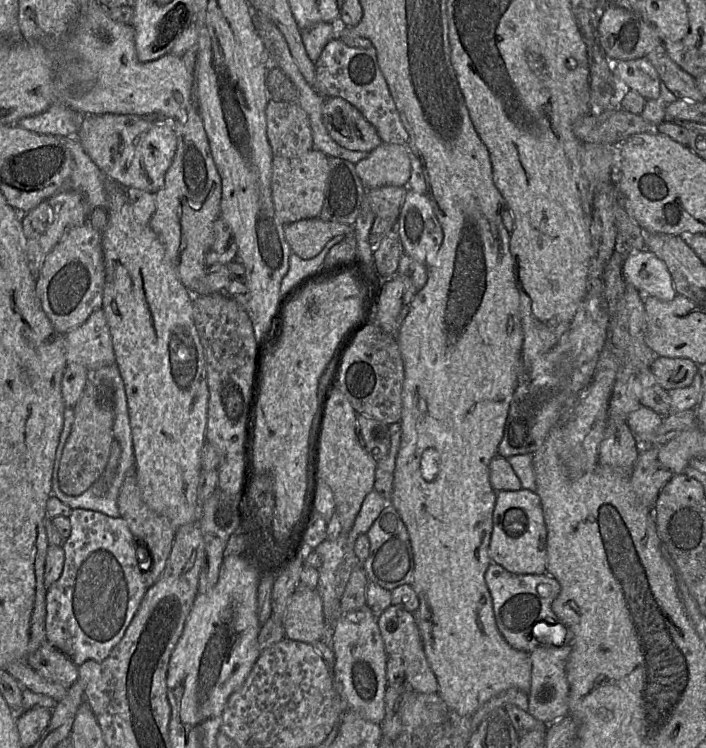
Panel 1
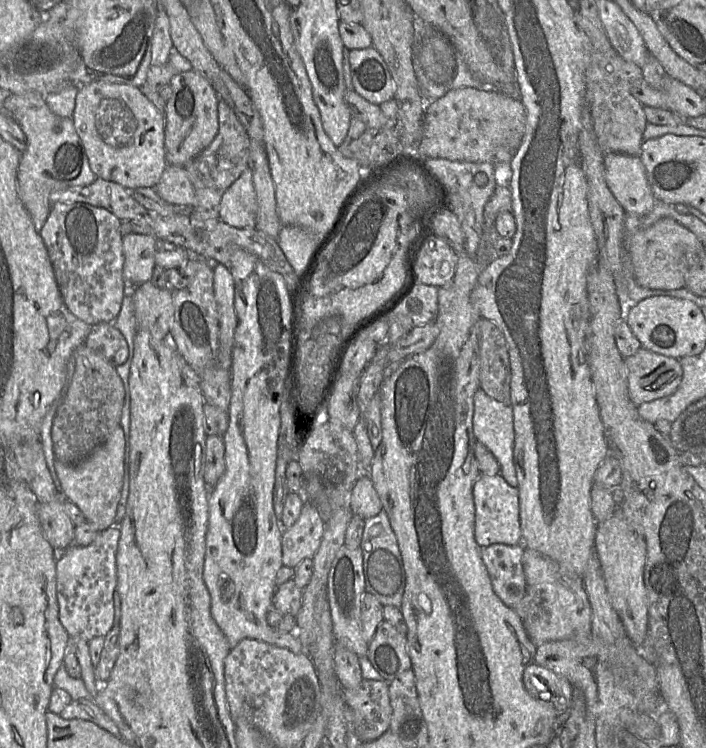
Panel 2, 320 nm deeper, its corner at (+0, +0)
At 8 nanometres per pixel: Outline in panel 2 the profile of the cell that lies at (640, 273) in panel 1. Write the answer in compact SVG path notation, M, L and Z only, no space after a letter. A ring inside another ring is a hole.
M605 152L606 183L627 214L649 214L655 203L646 169L639 156Z

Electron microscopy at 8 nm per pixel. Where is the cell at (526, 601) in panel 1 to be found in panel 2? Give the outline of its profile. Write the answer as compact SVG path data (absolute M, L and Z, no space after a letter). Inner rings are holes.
M493 544L482 548L482 560L492 588L502 602L514 608L525 595L524 546Z

